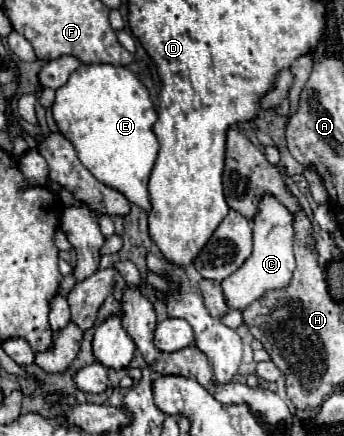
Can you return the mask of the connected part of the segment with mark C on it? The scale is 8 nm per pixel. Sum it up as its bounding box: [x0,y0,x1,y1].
[222,196,296,310]

